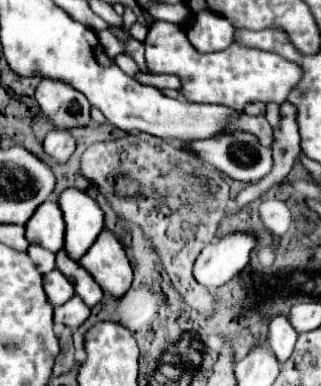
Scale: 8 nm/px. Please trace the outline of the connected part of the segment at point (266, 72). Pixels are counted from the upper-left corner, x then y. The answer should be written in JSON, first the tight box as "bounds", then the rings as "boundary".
{"bounds":[146,22,302,112],"boundary":[[[154,22],[146,38],[146,70],[152,76],[158,74],[178,74],[182,78],[182,96],[196,104],[222,104],[242,112],[246,102],[278,102],[282,104],[290,90],[302,78],[302,70],[288,60],[262,50],[242,48],[232,44],[228,50],[200,54],[192,44],[188,44],[184,26]]]}

